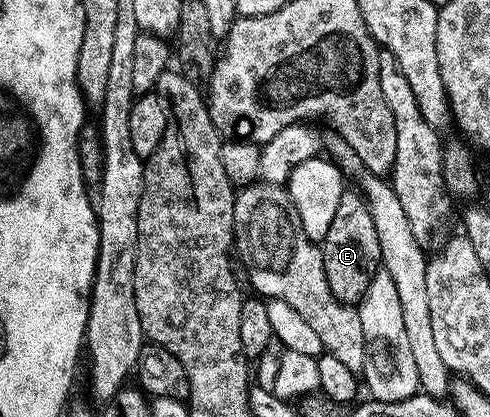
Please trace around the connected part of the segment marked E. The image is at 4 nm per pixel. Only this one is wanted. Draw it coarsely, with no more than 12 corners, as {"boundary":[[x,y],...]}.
{"boundary":[[358,187],[321,247],[329,288],[358,305],[383,262]]}

